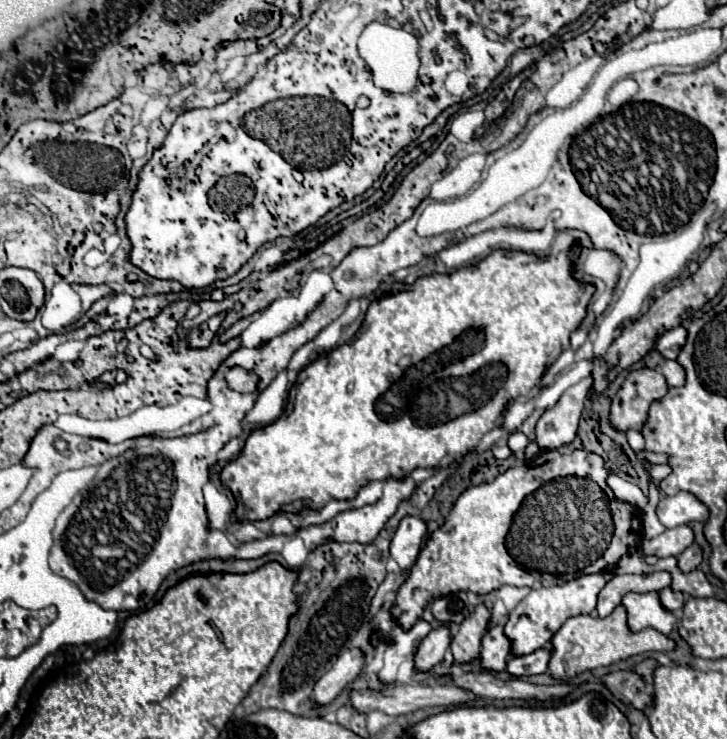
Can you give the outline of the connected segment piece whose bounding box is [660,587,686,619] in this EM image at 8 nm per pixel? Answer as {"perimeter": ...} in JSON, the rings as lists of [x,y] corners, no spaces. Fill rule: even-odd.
{"perimeter":[[[670,587],[662,589],[660,591],[660,597],[662,597],[662,605],[666,605],[666,609],[670,609],[672,613],[676,613],[676,617],[680,619],[682,617],[682,609],[684,609],[684,593],[682,591],[672,591]]]}

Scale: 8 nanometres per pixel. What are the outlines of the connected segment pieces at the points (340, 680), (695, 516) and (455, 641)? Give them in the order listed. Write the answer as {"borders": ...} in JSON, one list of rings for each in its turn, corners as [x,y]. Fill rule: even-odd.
{"borders":[[[[346,649],[346,653],[342,653],[342,657],[338,657],[338,661],[332,665],[332,669],[326,673],[326,677],[322,677],[318,681],[318,685],[314,687],[312,699],[316,703],[328,705],[346,685],[350,685],[356,677],[362,675],[366,667],[366,655],[362,649]]],[[[680,491],[672,497],[662,497],[656,507],[656,515],[664,527],[676,527],[692,521],[708,521],[710,509],[692,493]]],[[[478,603],[470,611],[470,615],[462,621],[462,627],[452,637],[452,645],[450,645],[456,663],[468,663],[480,655],[480,641],[488,631],[490,619],[492,619],[492,611],[484,603]]]]}

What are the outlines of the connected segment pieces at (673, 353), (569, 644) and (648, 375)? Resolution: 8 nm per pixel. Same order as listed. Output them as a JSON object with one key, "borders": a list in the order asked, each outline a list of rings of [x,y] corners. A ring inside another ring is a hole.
{"borders":[[[[676,327],[676,329],[670,329],[666,331],[660,339],[658,339],[658,351],[666,357],[666,359],[676,359],[682,345],[686,343],[686,337],[688,337],[688,331],[684,327]]],[[[618,605],[608,617],[598,617],[598,615],[570,617],[562,625],[562,629],[552,637],[550,643],[552,643],[554,653],[552,653],[548,671],[558,679],[570,679],[572,675],[578,675],[582,671],[606,667],[606,665],[612,665],[612,663],[622,661],[622,659],[632,657],[632,655],[640,655],[640,653],[648,653],[648,651],[674,651],[676,649],[676,643],[668,635],[664,635],[652,627],[646,627],[646,629],[636,631],[636,633],[630,631],[624,605]],[[574,647],[580,647],[580,655],[568,657],[568,653]]],[[[634,369],[624,379],[622,387],[610,405],[610,423],[616,431],[642,431],[648,421],[648,409],[652,401],[662,399],[668,393],[668,383],[660,369]]]]}

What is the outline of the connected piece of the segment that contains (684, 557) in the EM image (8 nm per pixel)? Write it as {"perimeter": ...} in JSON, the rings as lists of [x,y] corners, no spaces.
{"perimeter":[[[690,545],[680,557],[678,557],[678,567],[688,573],[692,569],[696,569],[702,563],[702,549],[698,545]]]}

